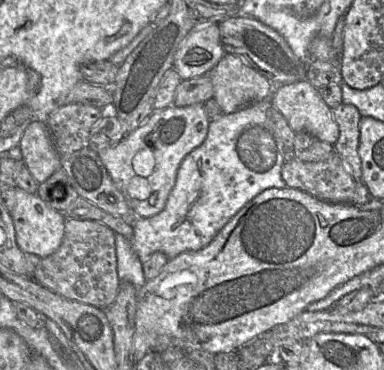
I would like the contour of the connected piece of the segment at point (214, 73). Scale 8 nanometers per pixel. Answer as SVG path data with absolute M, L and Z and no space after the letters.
M226 53L208 75L213 85L213 98L224 114L272 95L273 83L235 54Z

